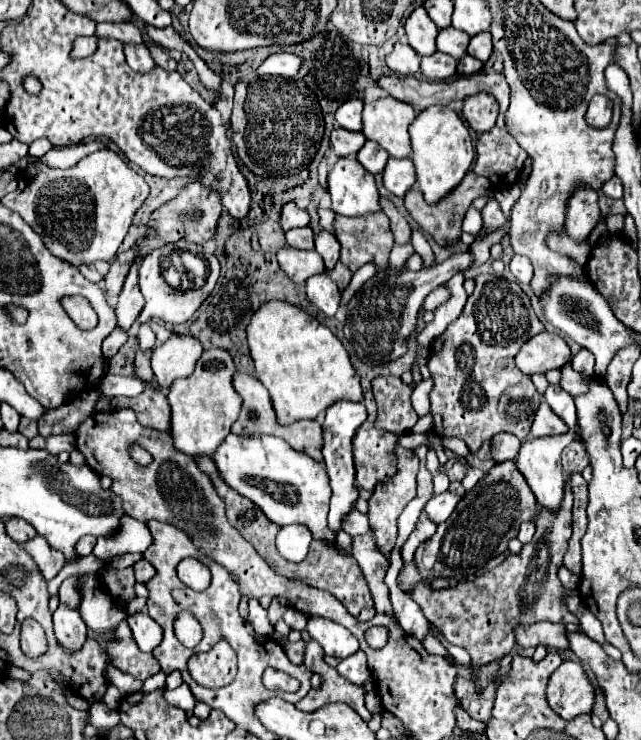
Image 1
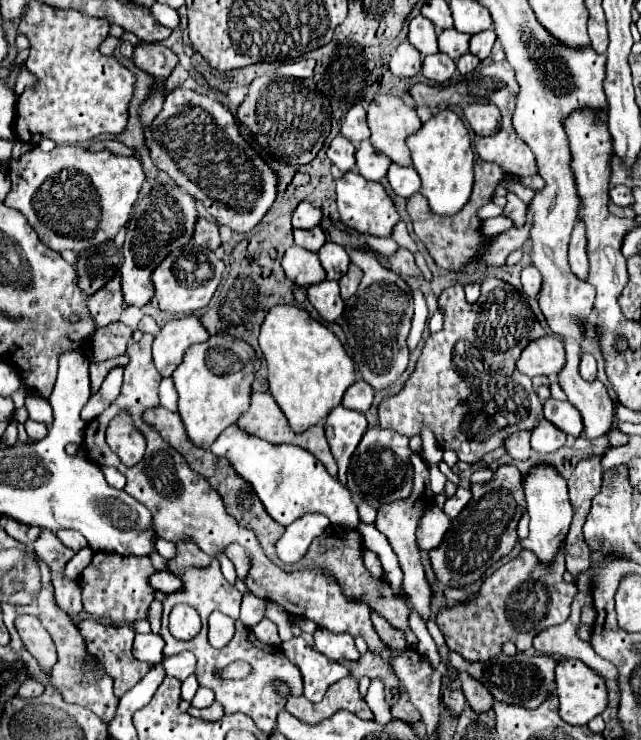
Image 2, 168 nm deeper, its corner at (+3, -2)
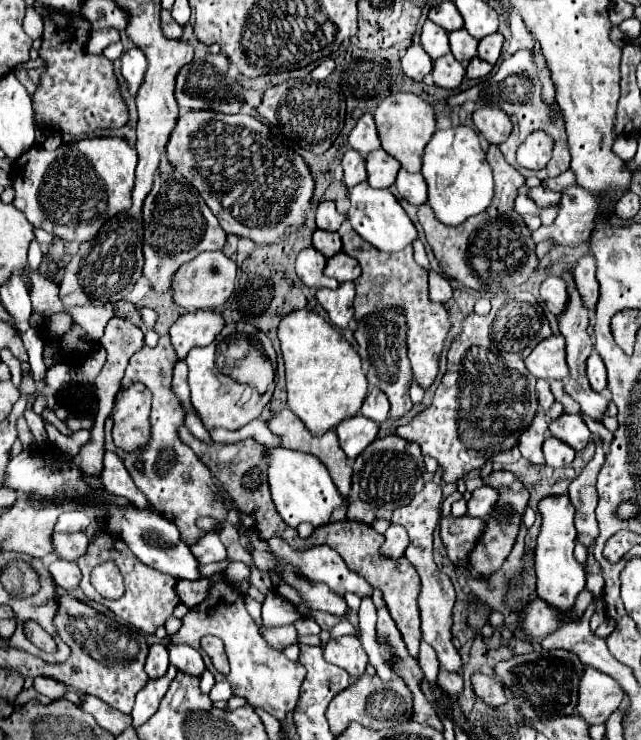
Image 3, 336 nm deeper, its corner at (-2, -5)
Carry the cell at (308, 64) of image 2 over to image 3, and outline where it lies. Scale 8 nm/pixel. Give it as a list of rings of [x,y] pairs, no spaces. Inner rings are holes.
[[[325,59],[323,63],[319,63],[319,65],[311,71],[311,79],[315,79],[315,81],[326,81],[331,71],[333,71],[333,67],[335,67],[335,63],[333,63],[331,59]]]

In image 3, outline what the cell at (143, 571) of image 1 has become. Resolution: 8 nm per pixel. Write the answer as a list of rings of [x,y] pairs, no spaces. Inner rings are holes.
[[[218,572],[210,578],[199,579],[197,583],[189,583],[189,581],[185,581],[185,579],[179,579],[175,591],[177,591],[181,603],[185,603],[187,607],[195,607],[195,605],[199,605],[199,603],[207,597],[209,585],[215,583],[215,581],[221,581],[224,577],[224,572]]]

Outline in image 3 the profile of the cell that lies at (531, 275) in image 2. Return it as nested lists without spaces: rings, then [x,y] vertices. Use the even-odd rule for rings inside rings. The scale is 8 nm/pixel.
[[[556,276],[547,277],[541,283],[539,291],[553,315],[559,315],[565,309],[565,303],[567,303],[567,285],[565,285],[563,279]]]

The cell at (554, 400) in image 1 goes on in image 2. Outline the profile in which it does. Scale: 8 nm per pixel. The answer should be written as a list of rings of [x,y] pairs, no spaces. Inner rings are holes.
[[[550,398],[544,404],[544,418],[572,438],[578,438],[582,434],[580,414],[576,412],[576,408],[570,402],[558,402],[558,400],[554,402]]]

